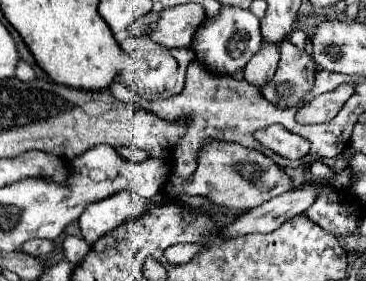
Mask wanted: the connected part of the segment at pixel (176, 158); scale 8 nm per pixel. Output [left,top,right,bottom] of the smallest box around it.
[109,61,315,179]

